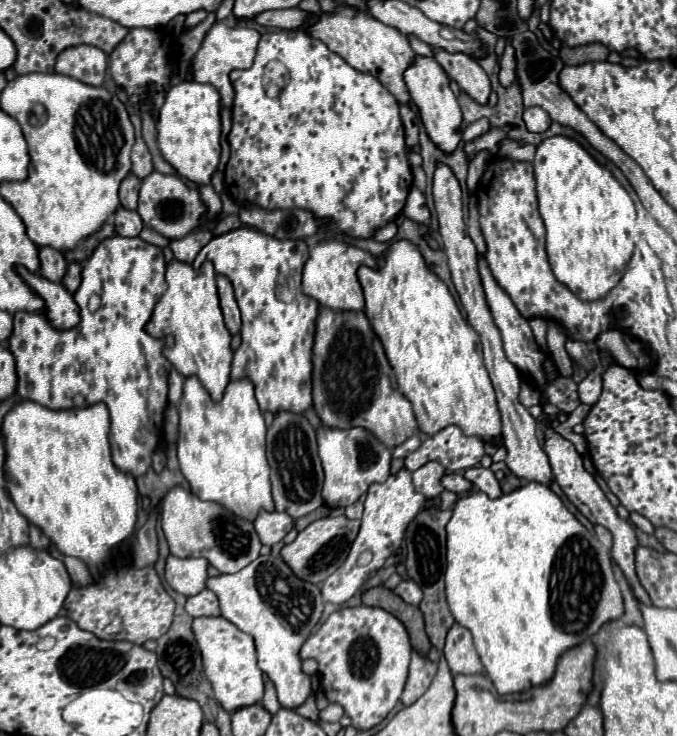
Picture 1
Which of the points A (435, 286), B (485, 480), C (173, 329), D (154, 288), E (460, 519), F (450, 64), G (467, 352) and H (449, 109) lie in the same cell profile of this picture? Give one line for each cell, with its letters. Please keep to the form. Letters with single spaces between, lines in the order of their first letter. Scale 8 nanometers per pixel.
A G
B
C
D
E
F
H

